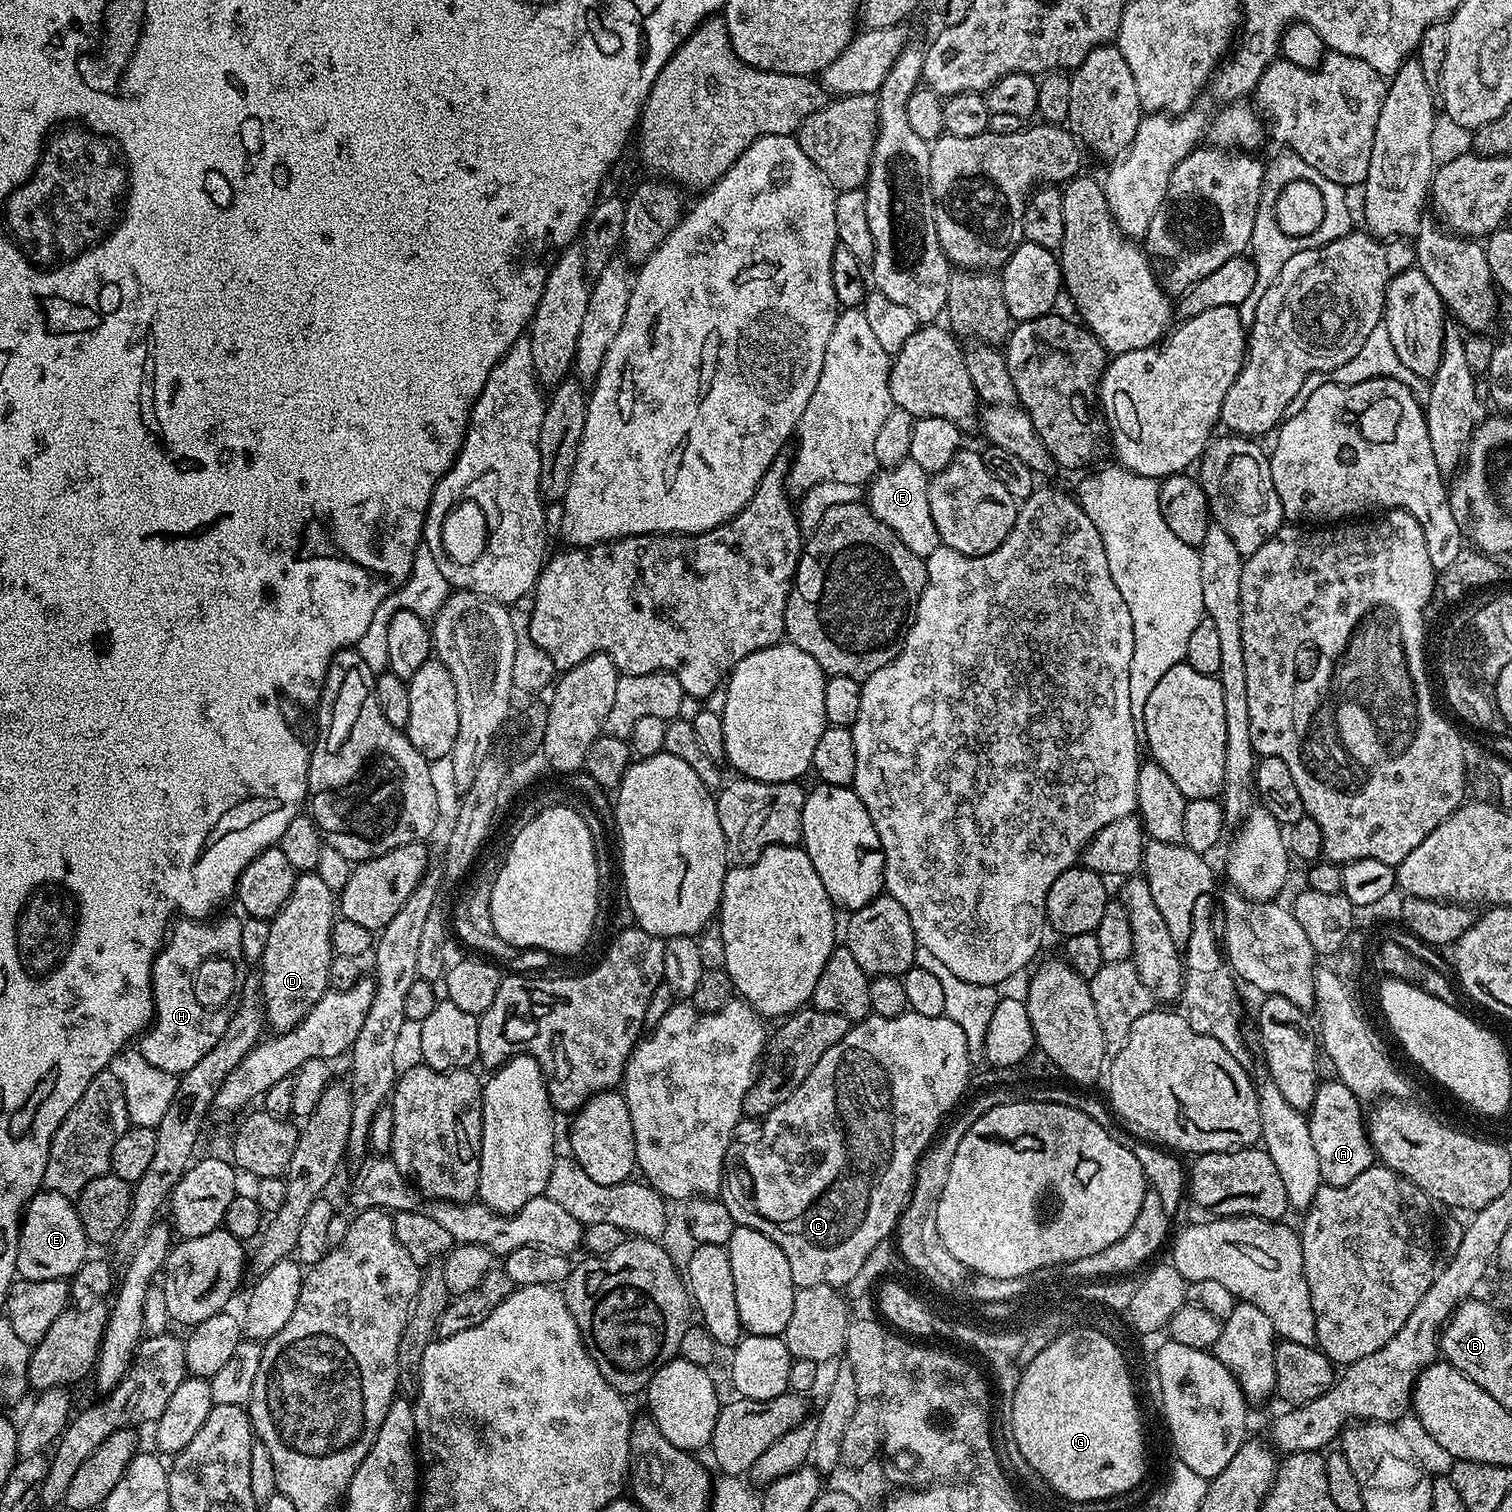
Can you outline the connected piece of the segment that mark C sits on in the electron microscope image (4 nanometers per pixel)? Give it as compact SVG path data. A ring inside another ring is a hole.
M911 1010L904 1012L898 1018L882 1018L868 1015L865 1020L853 1023L849 1027L846 1038L842 1038L806 1074L802 1086L782 1102L773 1112L763 1117L760 1128L760 1137L753 1144L748 1144L744 1152L730 1154L724 1159L724 1176L720 1179L718 1199L730 1210L733 1225L758 1230L758 1234L766 1234L770 1242L774 1242L786 1254L786 1262L790 1262L790 1278L794 1278L797 1288L806 1286L830 1286L837 1290L843 1289L858 1274L862 1262L866 1262L866 1254L878 1246L878 1242L888 1240L896 1231L896 1224L908 1205L912 1193L912 1183L916 1173L916 1163L925 1148L932 1143L941 1127L940 1119L955 1106L968 1084L968 1051L966 1050L966 1034L948 1016L938 1018L925 1018L922 1014Z

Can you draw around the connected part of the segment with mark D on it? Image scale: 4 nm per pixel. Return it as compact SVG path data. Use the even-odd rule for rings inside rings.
M313 870L301 872L294 882L292 897L284 904L284 909L270 921L270 938L266 945L266 954L262 954L258 965L260 989L264 995L264 1019L273 1033L279 1034L296 1027L296 1023L329 991L328 975L333 958L330 930L338 918L338 900L334 892L322 882L319 874Z

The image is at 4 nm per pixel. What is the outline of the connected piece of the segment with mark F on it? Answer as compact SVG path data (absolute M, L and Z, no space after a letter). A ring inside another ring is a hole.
M906 459L898 462L898 466L877 471L866 488L868 509L875 514L902 542L906 542L914 554L927 558L934 550L941 547L940 535L934 526L934 518L930 518L930 498L928 497L928 481L930 474L918 466L918 462Z

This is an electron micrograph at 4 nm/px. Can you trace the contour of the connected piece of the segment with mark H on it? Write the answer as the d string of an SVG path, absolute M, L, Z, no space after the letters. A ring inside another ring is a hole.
M223 916L209 920L177 919L171 925L164 947L156 955L152 967L154 1015L138 1047L152 1066L158 1066L158 1070L166 1070L177 1078L190 1070L198 1058L214 1050L222 1034L226 1034L226 1026L230 1026L236 1003L240 1001L240 989L246 975L246 961L242 954L242 926L237 917ZM194 940L220 940L218 944L222 946L216 946L214 950L232 954L228 954L228 960L216 962L214 968L204 976L192 980L196 968Z

